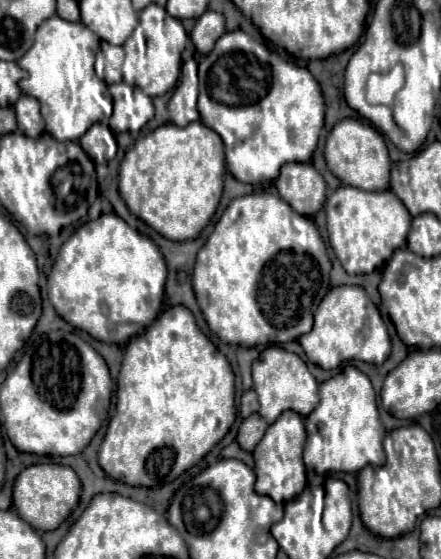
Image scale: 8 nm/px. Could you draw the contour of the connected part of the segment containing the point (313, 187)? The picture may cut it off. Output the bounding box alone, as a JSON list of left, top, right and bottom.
[276,164,326,216]

